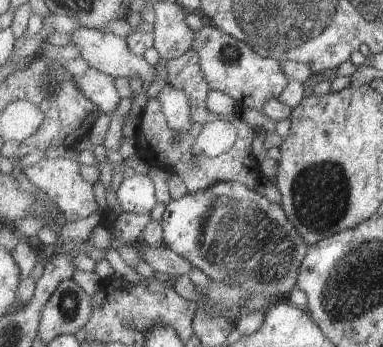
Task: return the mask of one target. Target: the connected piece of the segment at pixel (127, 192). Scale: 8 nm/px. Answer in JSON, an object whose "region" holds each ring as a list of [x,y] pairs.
{"region":[[[135,173],[123,179],[116,195],[121,208],[127,213],[145,215],[151,213],[158,204],[154,182],[146,174]]]}

